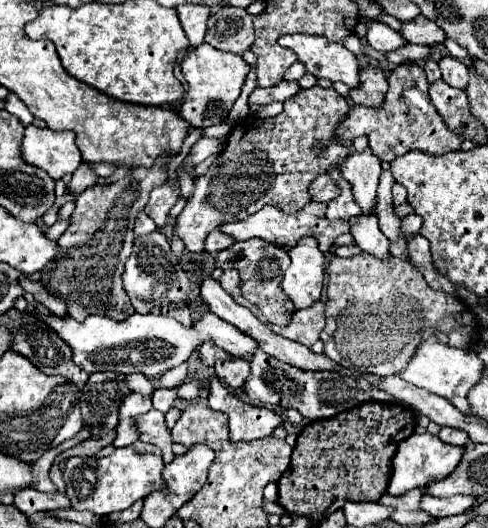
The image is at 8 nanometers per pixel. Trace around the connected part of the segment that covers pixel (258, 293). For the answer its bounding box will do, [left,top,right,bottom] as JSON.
[215,238,295,324]

